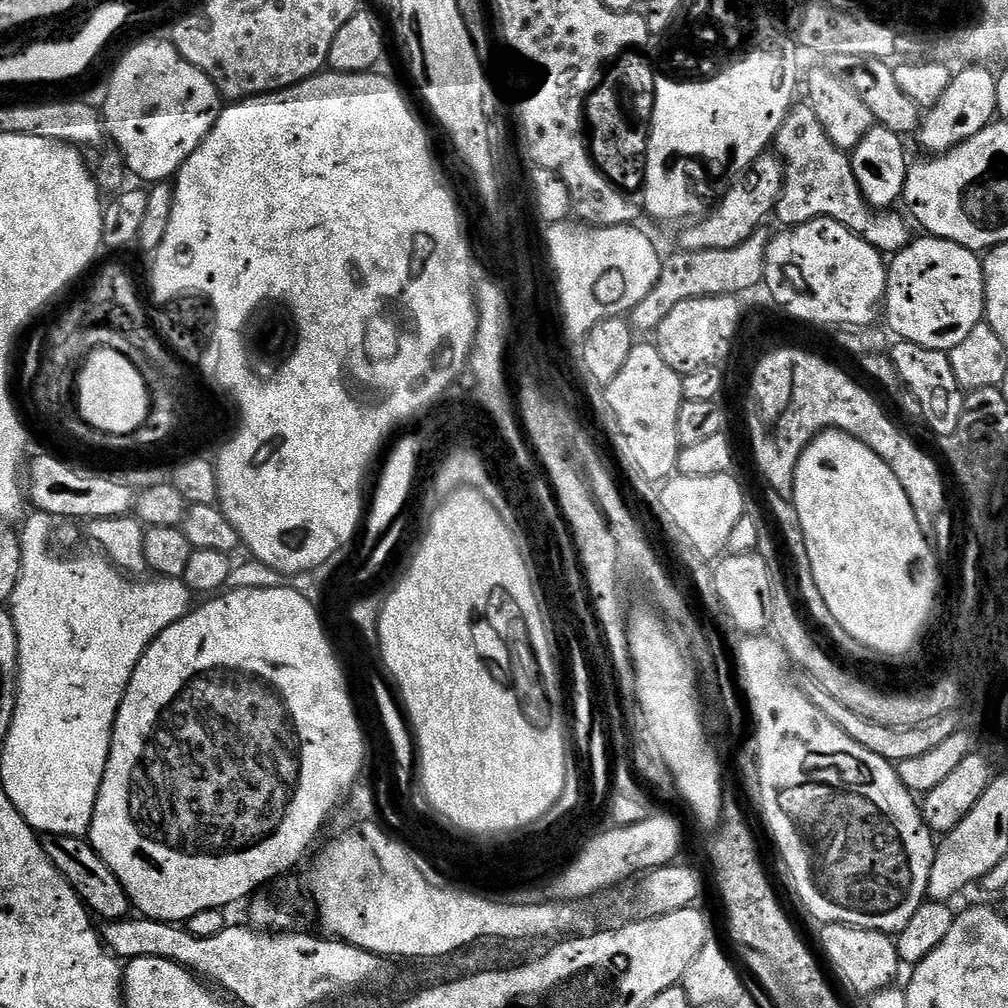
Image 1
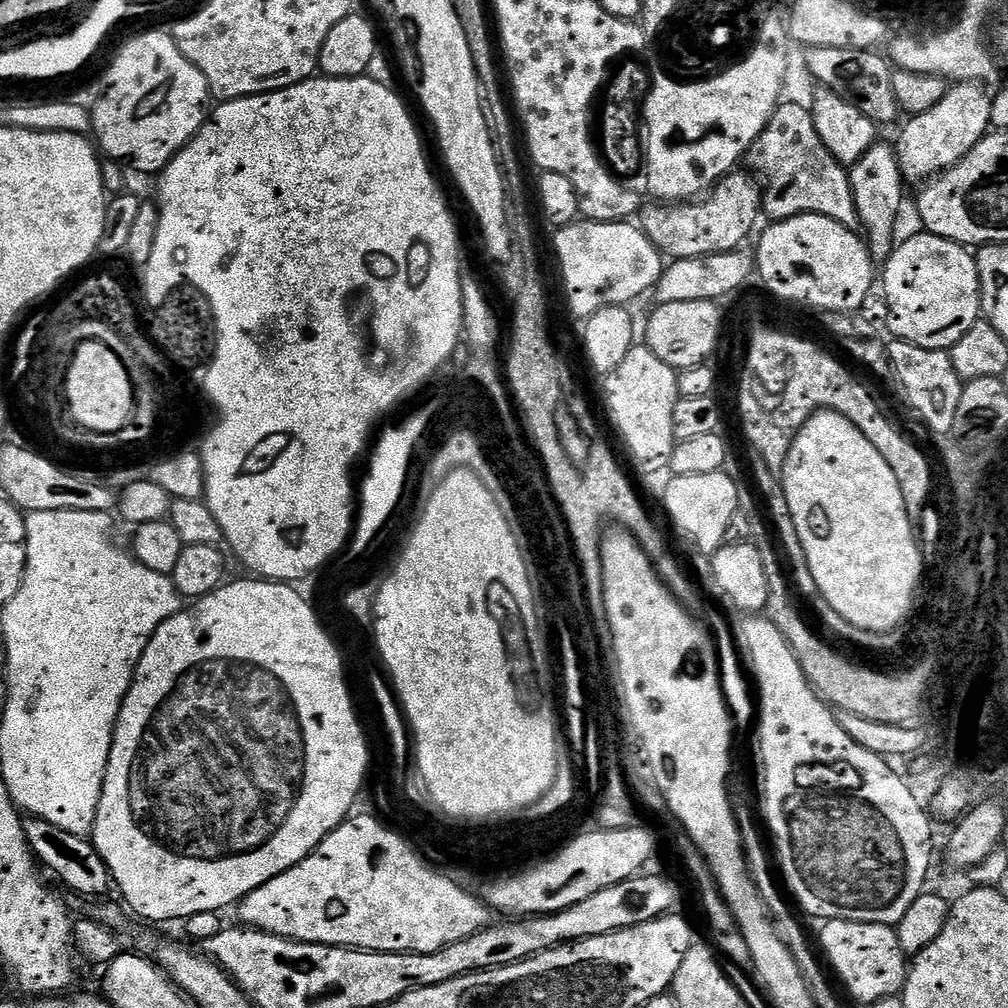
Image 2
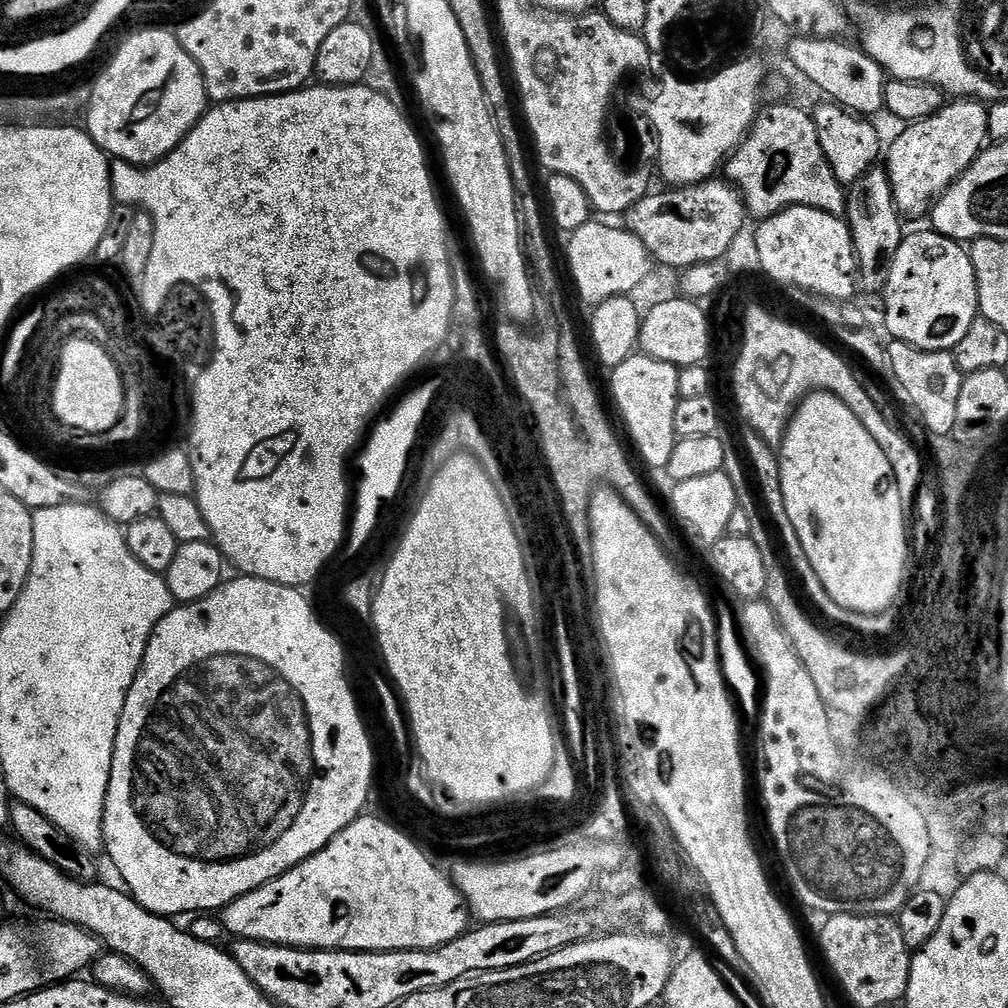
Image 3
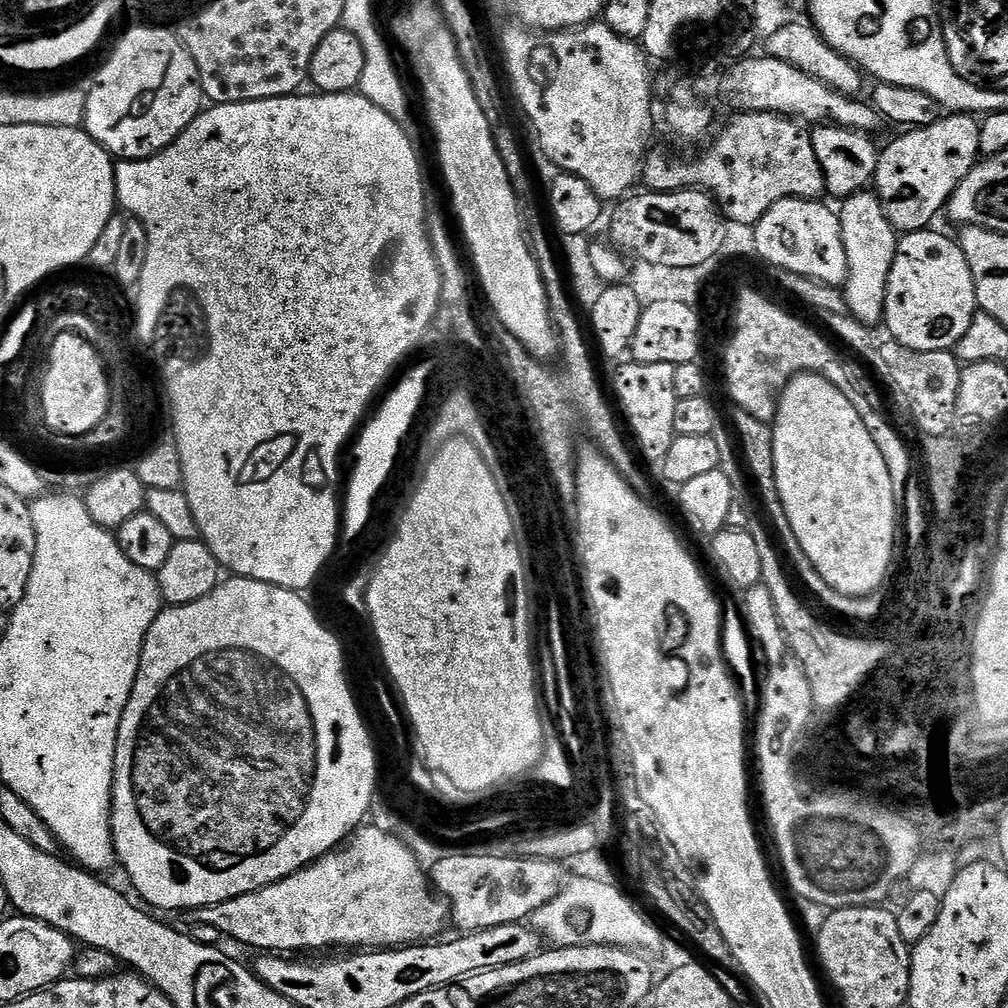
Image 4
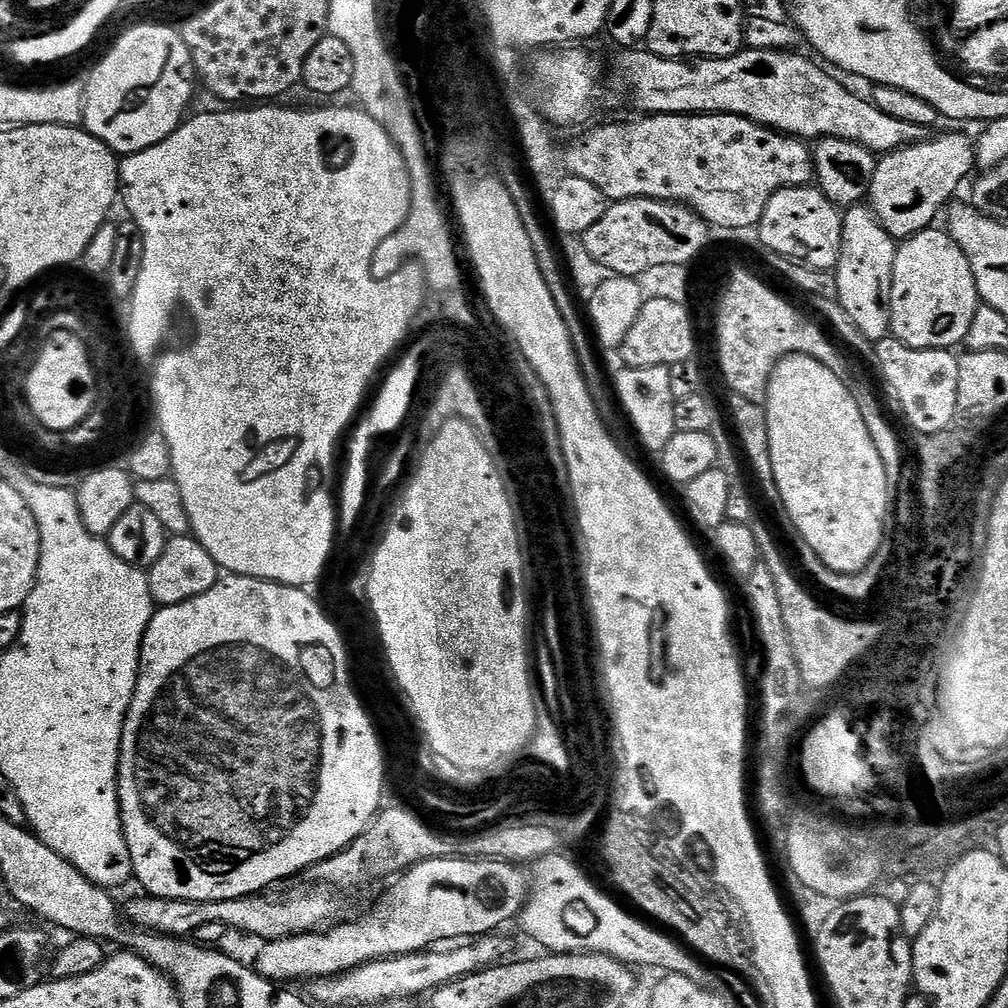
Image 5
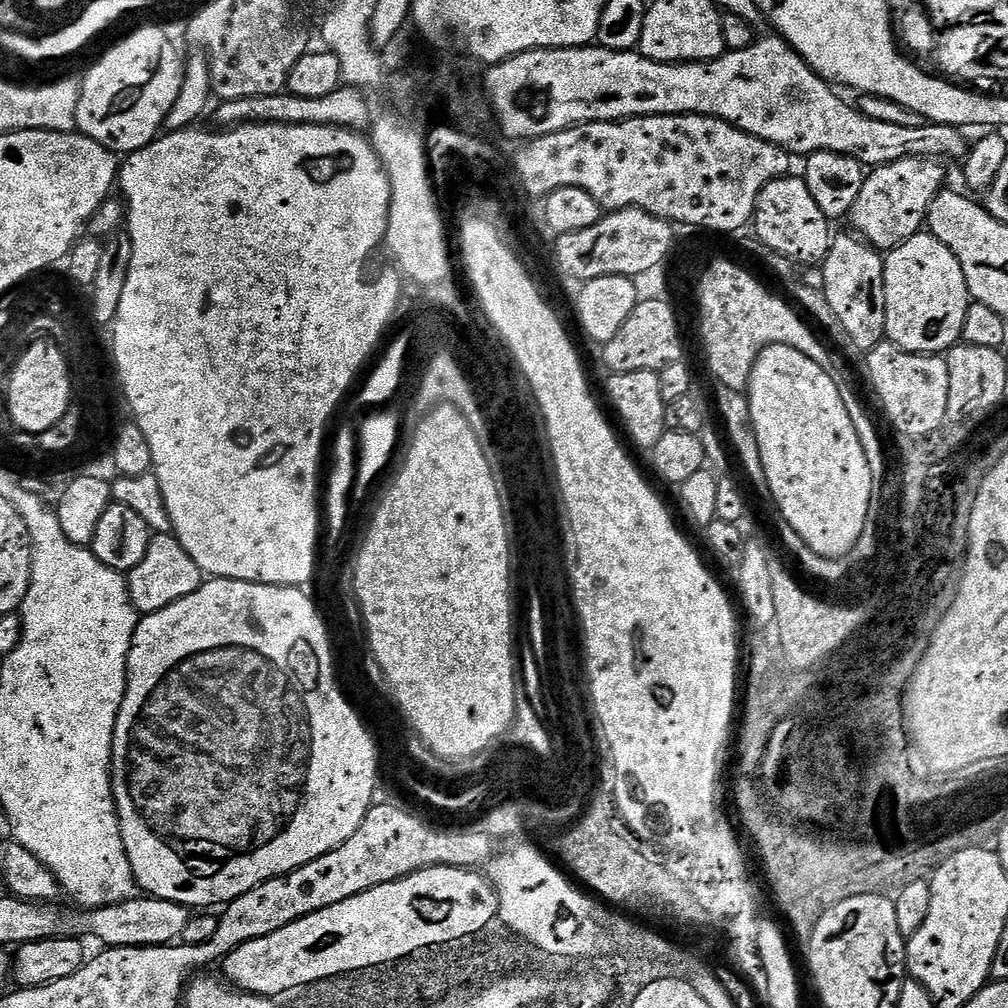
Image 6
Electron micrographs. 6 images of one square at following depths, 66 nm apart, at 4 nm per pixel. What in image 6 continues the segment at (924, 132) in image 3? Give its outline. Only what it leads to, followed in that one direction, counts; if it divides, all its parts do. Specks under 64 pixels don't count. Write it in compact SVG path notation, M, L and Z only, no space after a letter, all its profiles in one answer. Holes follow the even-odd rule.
M907 156L898 162L881 164L873 167L868 173L866 182L862 188L862 194L858 196L858 202L854 202L850 213L850 221L856 229L873 247L882 250L899 248L901 244L916 235L925 227L928 219L928 211L936 201L936 196L945 187L944 168L939 159L927 156Z

